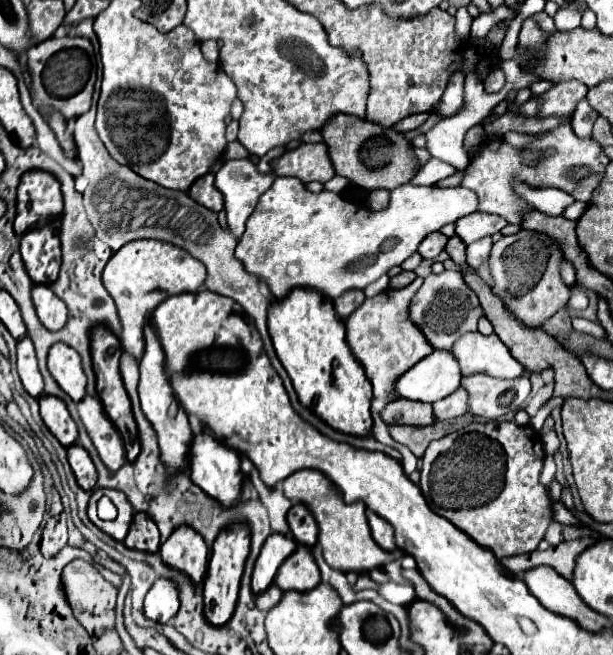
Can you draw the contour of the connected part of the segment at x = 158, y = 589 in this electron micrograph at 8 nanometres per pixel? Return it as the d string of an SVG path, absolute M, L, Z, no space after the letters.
M158 578L144 598L144 614L150 620L166 622L170 616L178 612L178 608L178 584L174 584L174 580Z

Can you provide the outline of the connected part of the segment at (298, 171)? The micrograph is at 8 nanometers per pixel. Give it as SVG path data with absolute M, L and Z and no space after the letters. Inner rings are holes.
M324 142L302 144L296 150L288 150L280 160L272 164L272 168L274 168L274 174L294 176L304 184L314 180L324 184L332 180L332 176L336 174L328 154L328 146Z

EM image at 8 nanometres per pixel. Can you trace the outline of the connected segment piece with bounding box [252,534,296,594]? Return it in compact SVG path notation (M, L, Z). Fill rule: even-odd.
M272 534L262 546L252 574L252 592L258 594L274 582L280 564L296 550L296 542L284 534Z

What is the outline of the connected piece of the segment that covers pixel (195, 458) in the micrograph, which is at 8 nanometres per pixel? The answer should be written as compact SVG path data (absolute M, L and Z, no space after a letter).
M200 432L192 440L188 464L190 464L192 482L198 484L208 496L222 502L222 506L232 506L238 500L240 484L244 478L242 470L240 470L238 452L230 452L230 448L222 448L222 444L218 444L218 440L214 440L214 436L210 436L208 432Z

